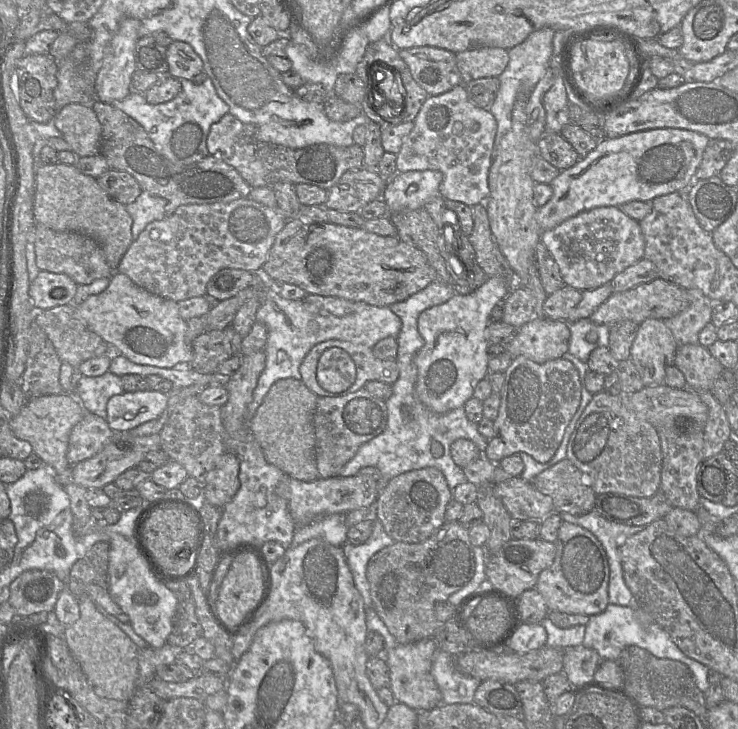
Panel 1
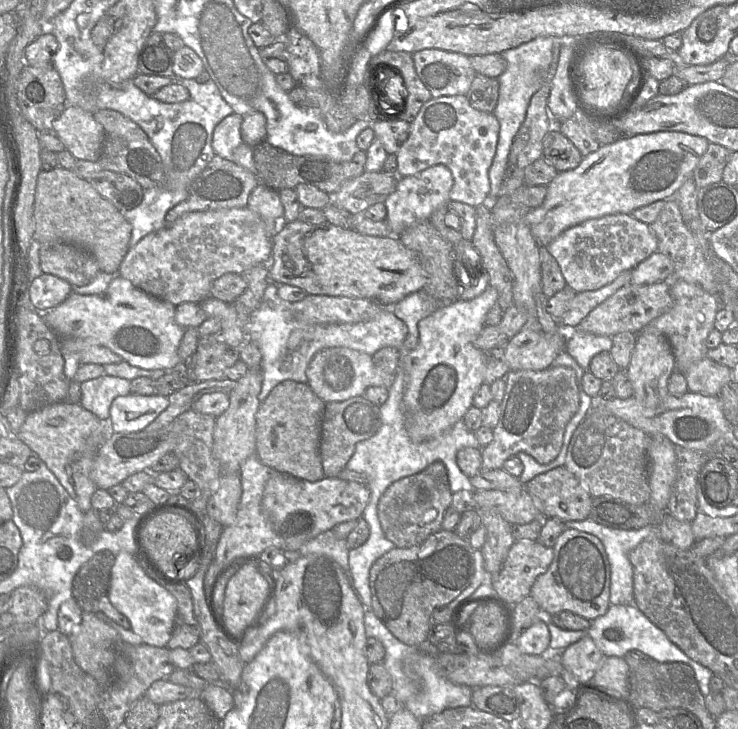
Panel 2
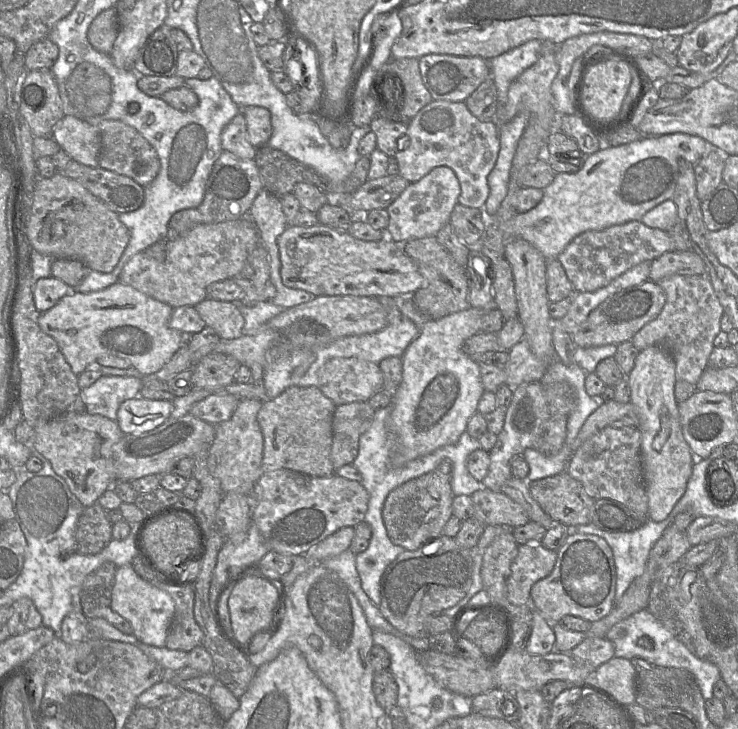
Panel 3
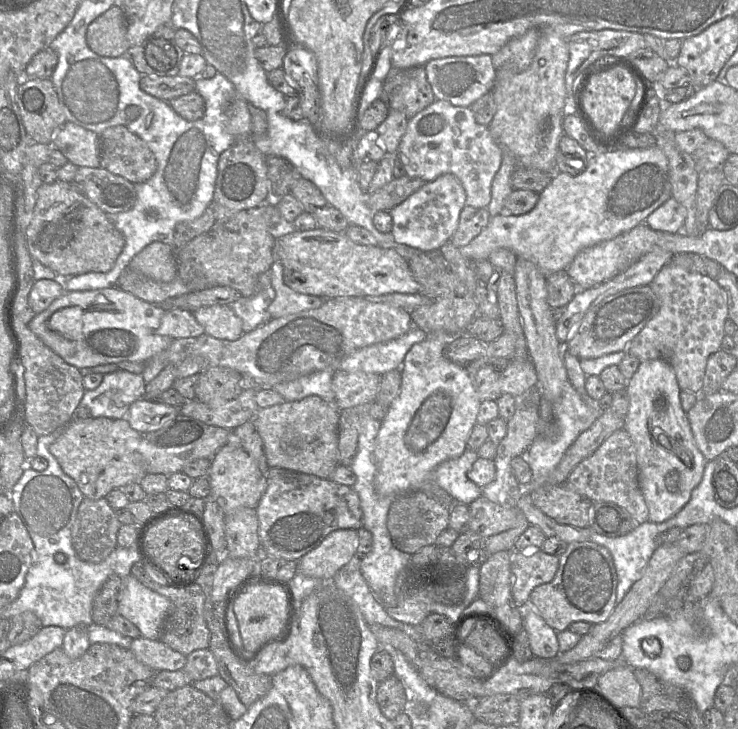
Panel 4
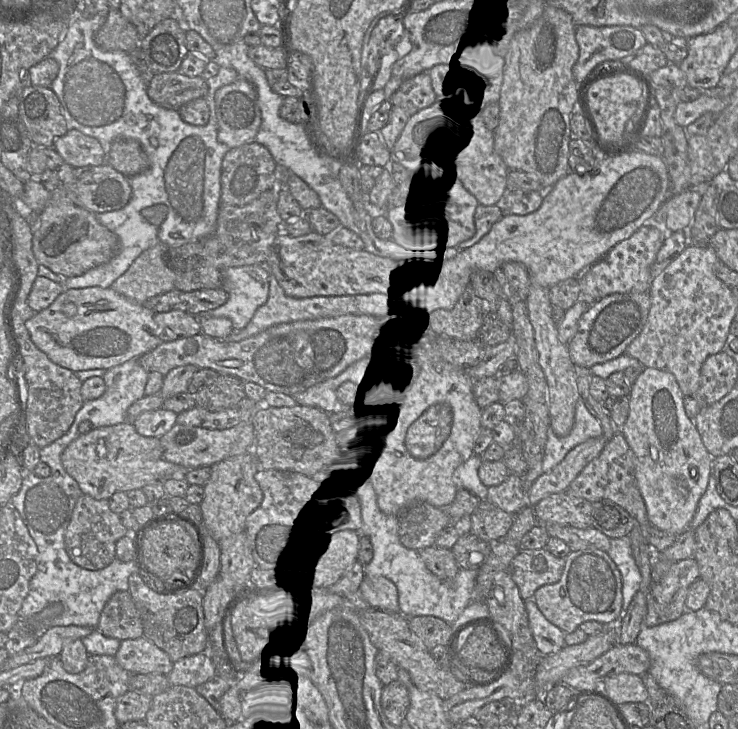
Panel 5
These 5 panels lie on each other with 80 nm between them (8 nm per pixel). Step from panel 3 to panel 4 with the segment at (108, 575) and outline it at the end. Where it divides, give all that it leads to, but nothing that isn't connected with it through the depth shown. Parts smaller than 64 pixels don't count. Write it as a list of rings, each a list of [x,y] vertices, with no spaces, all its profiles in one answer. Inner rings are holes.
[[[111,576],[98,590],[92,606],[93,622],[132,639],[141,632],[131,621],[118,613],[118,597],[122,587],[119,576]]]

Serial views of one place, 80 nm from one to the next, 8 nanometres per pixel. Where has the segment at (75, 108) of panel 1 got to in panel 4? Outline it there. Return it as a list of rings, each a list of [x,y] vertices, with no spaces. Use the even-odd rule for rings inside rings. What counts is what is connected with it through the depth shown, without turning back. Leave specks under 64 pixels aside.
[[[67,121],[54,135],[51,146],[77,167],[100,167],[100,136],[77,124]]]

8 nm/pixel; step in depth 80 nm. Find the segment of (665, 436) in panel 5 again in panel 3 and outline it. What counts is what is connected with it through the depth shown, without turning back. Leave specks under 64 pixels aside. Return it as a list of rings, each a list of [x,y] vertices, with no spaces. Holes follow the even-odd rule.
[[[650,346],[639,351],[631,372],[627,375],[631,389],[630,403],[639,418],[641,458],[644,485],[648,497],[648,518],[662,522],[684,495],[691,477],[694,454],[684,439],[678,402],[674,395],[675,362],[661,346]]]

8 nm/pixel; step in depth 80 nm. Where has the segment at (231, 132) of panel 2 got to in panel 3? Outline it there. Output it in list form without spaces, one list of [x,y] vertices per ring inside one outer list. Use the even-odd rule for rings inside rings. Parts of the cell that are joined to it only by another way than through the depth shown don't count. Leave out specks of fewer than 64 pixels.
[[[242,112],[237,114],[223,130],[221,145],[223,150],[231,152],[240,159],[254,159],[257,148],[247,139],[246,120]]]

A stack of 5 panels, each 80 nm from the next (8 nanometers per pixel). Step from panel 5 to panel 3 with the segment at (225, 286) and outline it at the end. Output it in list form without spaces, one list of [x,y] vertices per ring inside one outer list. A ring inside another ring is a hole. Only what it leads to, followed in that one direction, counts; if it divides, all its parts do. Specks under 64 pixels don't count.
[[[268,282],[261,294],[261,300],[255,305],[244,306],[237,302],[238,309],[244,318],[244,334],[256,332],[270,319],[284,310],[284,308],[273,302],[275,295],[275,286],[271,282]]]

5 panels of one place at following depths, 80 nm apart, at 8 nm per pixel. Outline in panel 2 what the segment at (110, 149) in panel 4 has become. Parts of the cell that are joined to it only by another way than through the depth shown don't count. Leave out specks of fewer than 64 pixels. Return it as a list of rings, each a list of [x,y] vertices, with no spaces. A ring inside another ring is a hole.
[[[111,109],[98,110],[94,113],[94,117],[104,129],[104,139],[98,160],[103,170],[126,174],[137,181],[144,190],[165,186],[167,175],[162,159],[139,125]]]

